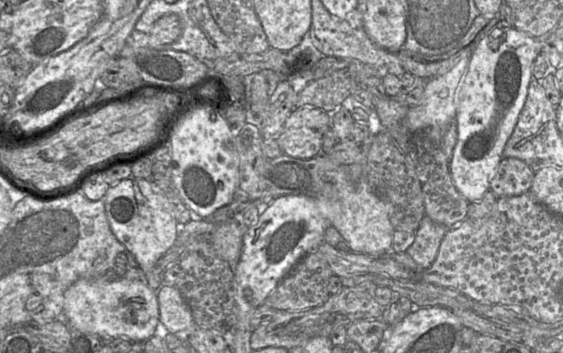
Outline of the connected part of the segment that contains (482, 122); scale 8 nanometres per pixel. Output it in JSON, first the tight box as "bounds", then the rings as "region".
{"bounds":[449,27,542,202],"region":[[[494,27],[476,45],[468,69],[455,94],[456,114],[454,124],[457,141],[449,160],[449,170],[457,190],[469,202],[482,199],[490,190],[491,179],[504,157],[504,148],[512,135],[520,113],[525,105],[528,89],[532,82],[532,68],[536,57],[541,53],[542,40],[535,39],[514,27]]]}

